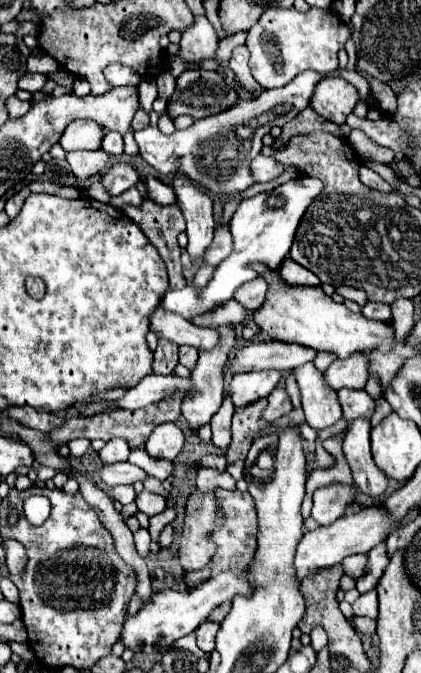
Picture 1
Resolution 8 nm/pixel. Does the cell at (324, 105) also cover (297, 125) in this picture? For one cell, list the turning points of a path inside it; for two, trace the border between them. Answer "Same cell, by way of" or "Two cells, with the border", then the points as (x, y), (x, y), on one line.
Two cells, with the border (310, 106), (317, 113), (319, 113), (321, 117), (324, 117), (327, 121), (332, 121), (333, 123), (340, 125)

